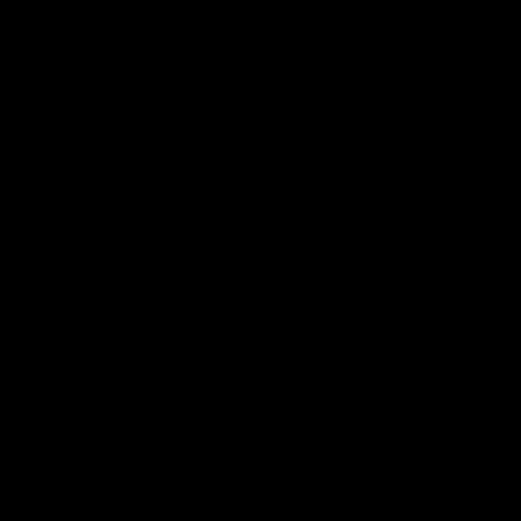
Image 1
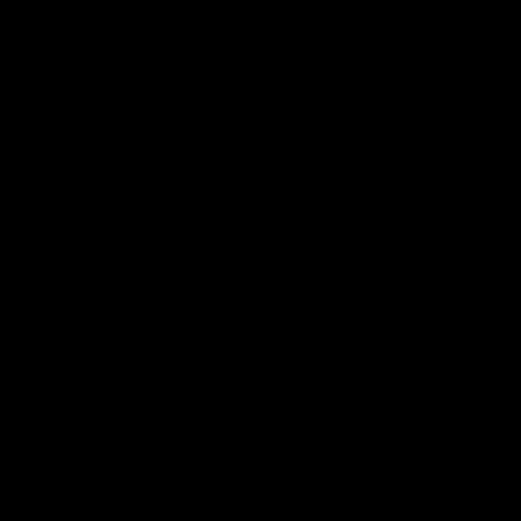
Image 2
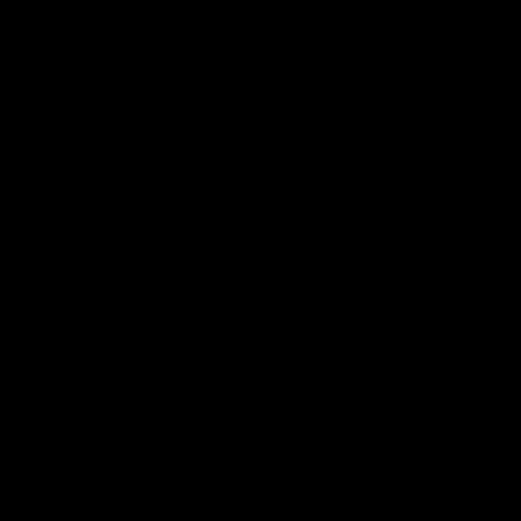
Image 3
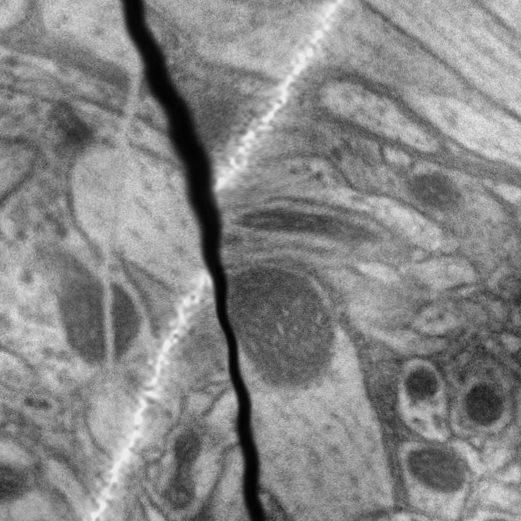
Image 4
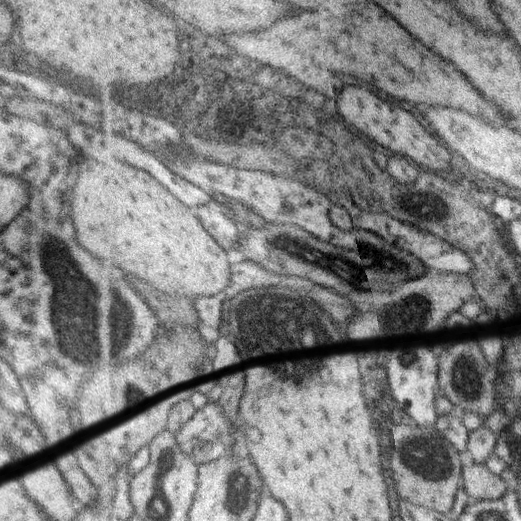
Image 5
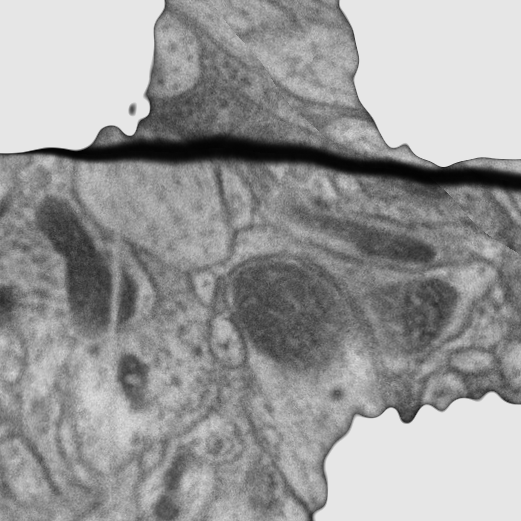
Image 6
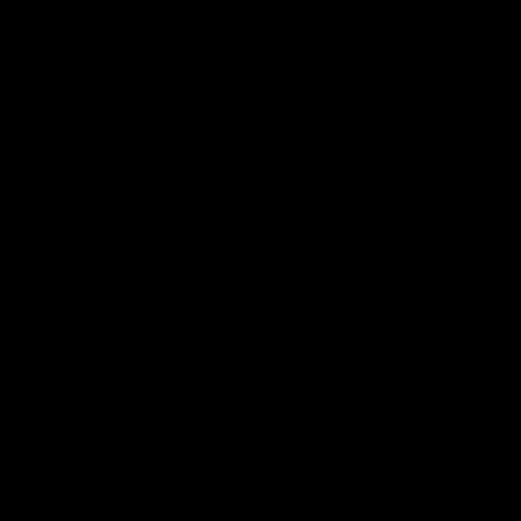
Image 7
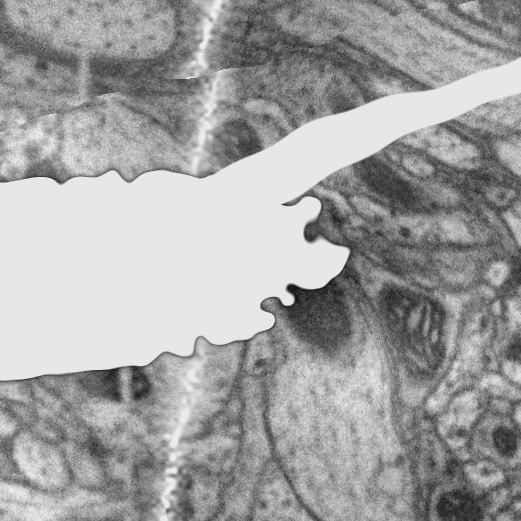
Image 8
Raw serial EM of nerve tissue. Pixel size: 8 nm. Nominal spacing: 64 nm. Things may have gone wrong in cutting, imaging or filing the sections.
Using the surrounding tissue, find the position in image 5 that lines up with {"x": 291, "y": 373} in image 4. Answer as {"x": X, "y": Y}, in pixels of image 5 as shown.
{"x": 296, "y": 380}

